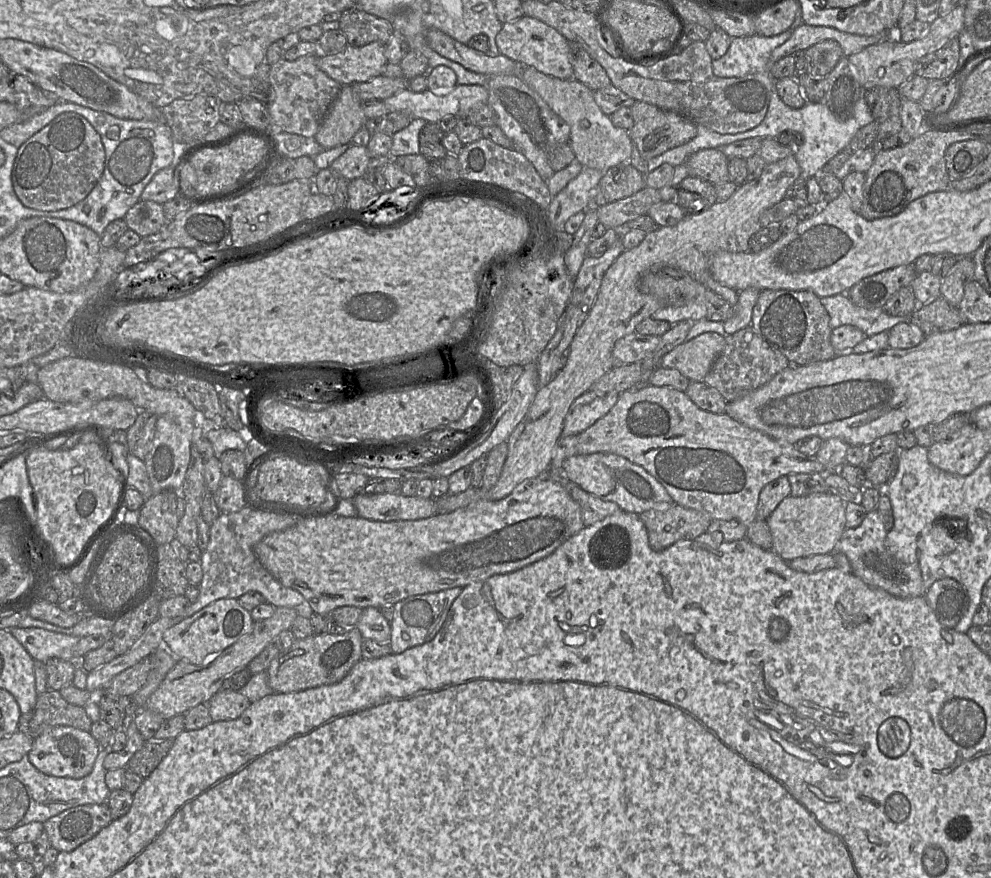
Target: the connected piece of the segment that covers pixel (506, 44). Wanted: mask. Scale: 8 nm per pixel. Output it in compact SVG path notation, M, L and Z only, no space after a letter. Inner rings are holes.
M524 15L512 22L503 23L495 39L500 54L507 56L517 64L533 66L538 71L556 78L573 78L569 41L546 23Z

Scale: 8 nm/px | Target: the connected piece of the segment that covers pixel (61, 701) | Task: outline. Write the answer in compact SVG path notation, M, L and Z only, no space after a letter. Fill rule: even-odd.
M48 689L37 695L36 703L29 712L21 714L18 731L35 739L54 726L71 726L90 732L92 723L84 707L70 704L59 691Z

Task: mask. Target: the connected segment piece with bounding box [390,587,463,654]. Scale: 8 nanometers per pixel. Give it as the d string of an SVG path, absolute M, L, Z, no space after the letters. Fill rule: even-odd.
M463 587L441 590L425 594L409 596L395 603L394 617L390 622L391 638L390 647L393 654L431 641L442 628L450 607L454 600L461 594Z

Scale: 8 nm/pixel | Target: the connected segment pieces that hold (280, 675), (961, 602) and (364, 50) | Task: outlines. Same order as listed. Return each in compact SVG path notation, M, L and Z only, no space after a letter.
M357 627L340 635L323 633L296 639L289 650L280 652L266 670L270 688L277 693L289 693L338 683L362 659L362 639Z
M952 578L935 581L924 597L939 622L951 629L955 628L969 607L966 589Z
M371 42L360 47L347 45L345 49L335 54L318 54L316 64L321 71L342 86L367 82L383 74L388 62L385 56L385 49L386 45L379 42Z

